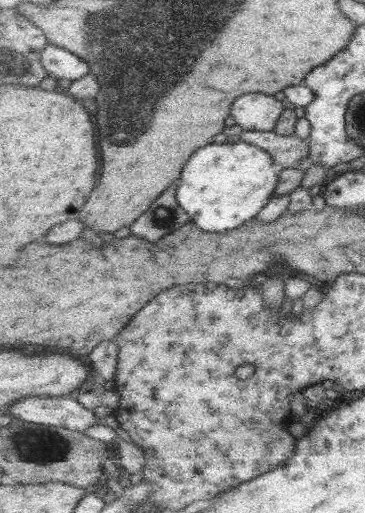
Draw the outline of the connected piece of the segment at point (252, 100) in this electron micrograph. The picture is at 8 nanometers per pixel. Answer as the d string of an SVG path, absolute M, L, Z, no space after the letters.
M250 93L236 101L234 117L244 130L274 131L286 111L282 100L266 93Z

